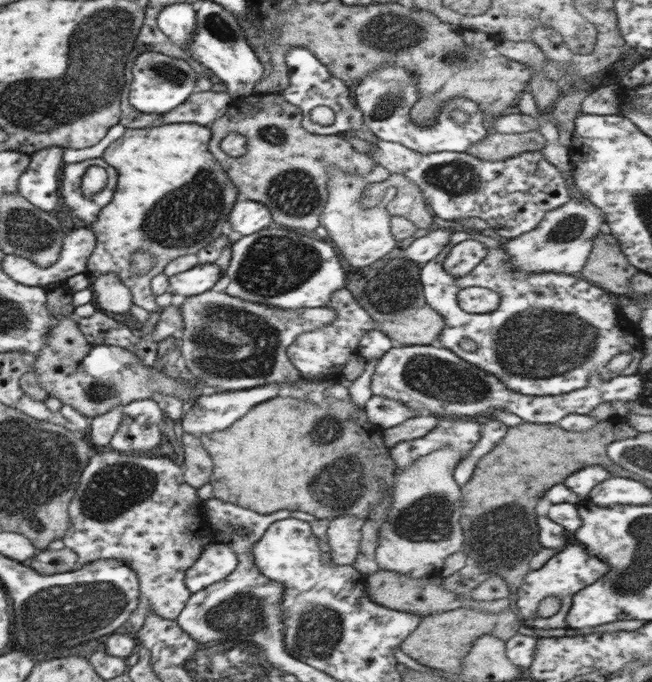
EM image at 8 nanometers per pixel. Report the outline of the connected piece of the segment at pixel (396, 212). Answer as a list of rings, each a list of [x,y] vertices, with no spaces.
[[[390,175],[388,179],[396,189],[394,197],[386,206],[390,216],[406,218],[416,228],[427,229],[432,223],[431,218],[433,218],[434,213],[425,203],[418,186],[398,175]]]

